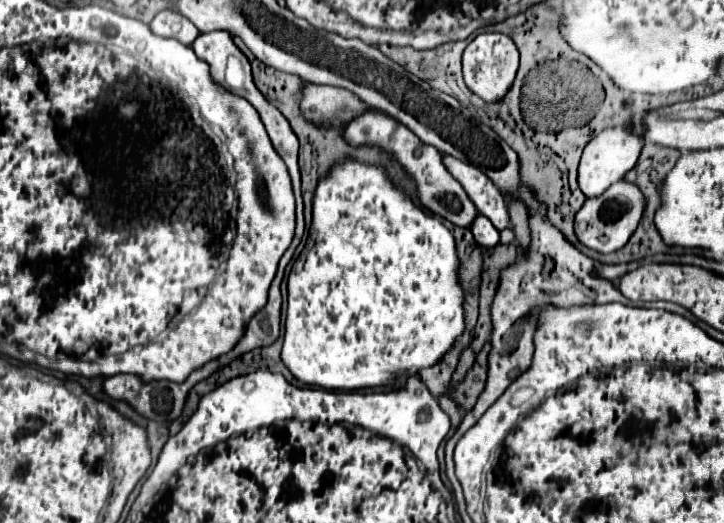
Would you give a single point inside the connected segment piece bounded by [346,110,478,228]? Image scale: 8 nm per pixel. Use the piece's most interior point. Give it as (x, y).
(440, 192)

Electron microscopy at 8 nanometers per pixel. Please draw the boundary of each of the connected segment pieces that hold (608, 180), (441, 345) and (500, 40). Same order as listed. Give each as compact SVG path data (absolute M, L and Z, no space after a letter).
M616 126L616 128L608 128L604 132L600 132L584 148L584 154L582 154L582 160L580 160L580 168L578 168L580 190L588 198L600 196L614 182L622 180L628 170L632 170L636 166L640 150L642 150L642 140L638 140L638 136L630 136L630 132L626 132L626 126Z
M354 158L336 162L326 176L320 178L314 200L312 200L312 223L307 244L293 264L288 278L288 309L285 321L282 362L292 372L292 376L304 384L320 386L328 390L360 390L374 386L388 386L402 380L408 372L430 368L438 364L464 334L464 288L460 282L460 258L456 250L454 234L442 224L438 216L428 214L422 206L414 204L410 194L398 188L384 166L362 164Z
M482 32L466 46L462 56L462 70L464 70L464 80L472 92L476 92L486 102L496 102L508 92L508 88L514 82L518 70L518 50L510 36Z

